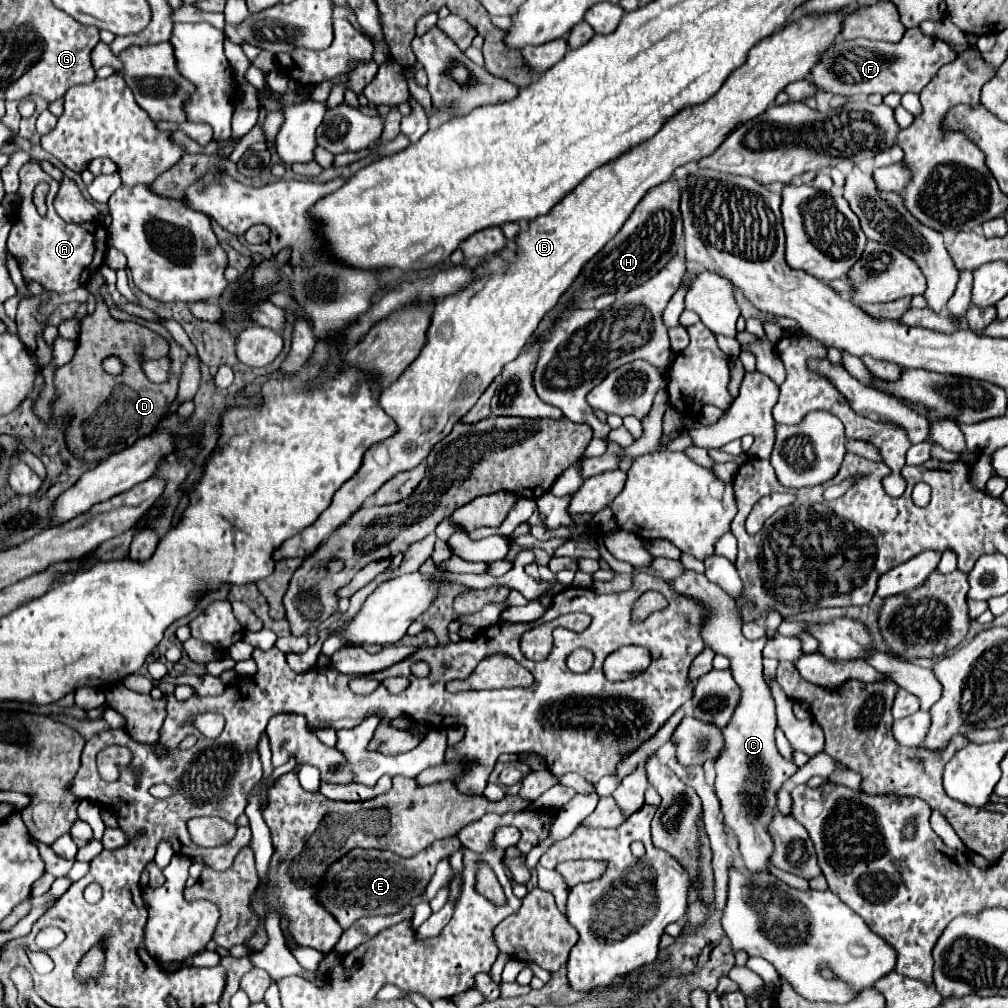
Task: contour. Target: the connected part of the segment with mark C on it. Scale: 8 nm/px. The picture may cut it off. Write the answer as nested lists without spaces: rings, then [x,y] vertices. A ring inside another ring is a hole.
[[[683,570],[673,582],[673,588],[681,594],[699,598],[701,604],[709,606],[709,620],[703,624],[701,636],[713,652],[725,654],[731,660],[731,670],[735,682],[741,686],[741,702],[725,728],[723,734],[723,750],[715,758],[715,794],[721,802],[721,812],[725,826],[733,830],[739,840],[739,852],[751,872],[767,872],[771,864],[771,854],[775,850],[773,838],[769,834],[769,822],[777,812],[777,792],[783,788],[785,780],[797,772],[793,762],[787,762],[775,744],[775,702],[771,696],[769,686],[763,682],[763,664],[761,664],[761,650],[765,646],[767,636],[755,642],[747,640],[741,634],[741,620],[735,608],[735,602],[719,590],[715,582],[709,582],[705,574]]]

